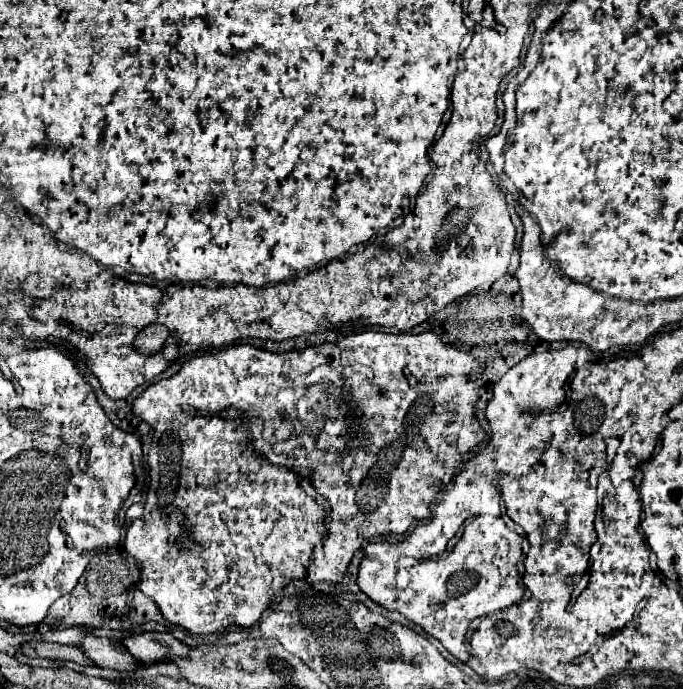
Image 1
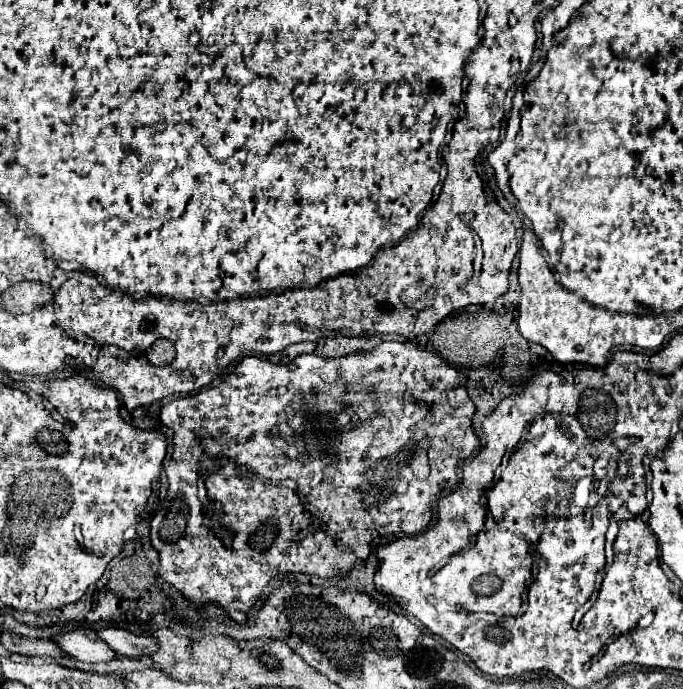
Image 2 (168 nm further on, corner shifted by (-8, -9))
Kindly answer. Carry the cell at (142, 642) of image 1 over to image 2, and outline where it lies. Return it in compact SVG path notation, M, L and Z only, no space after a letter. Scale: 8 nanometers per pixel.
M105 628L97 632L117 654L125 658L143 658L157 652L157 640L153 636L135 636L123 628Z

